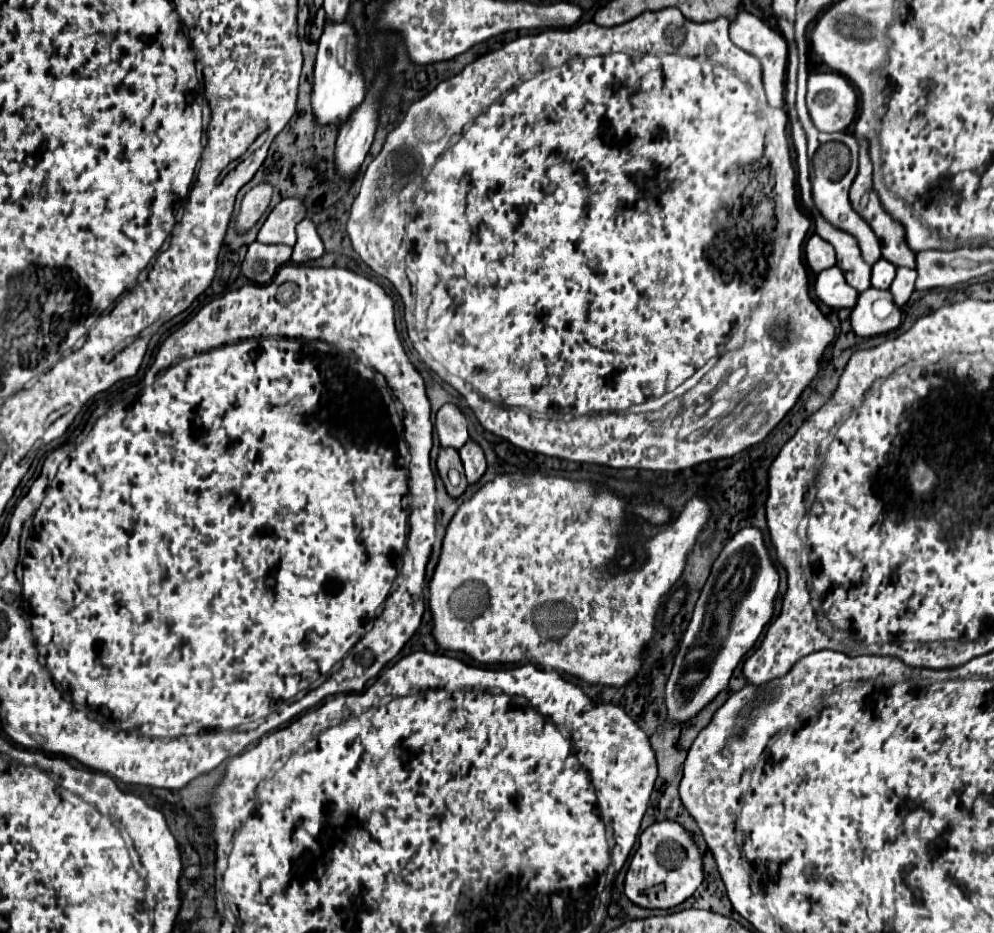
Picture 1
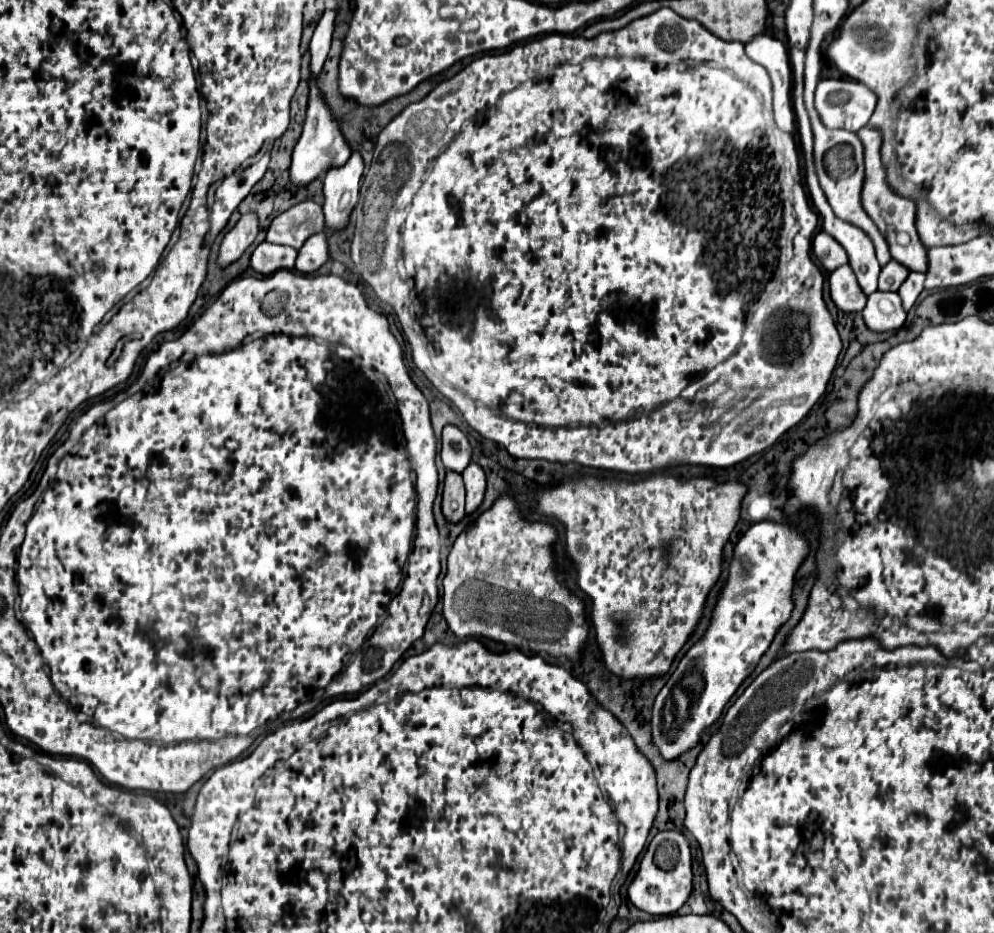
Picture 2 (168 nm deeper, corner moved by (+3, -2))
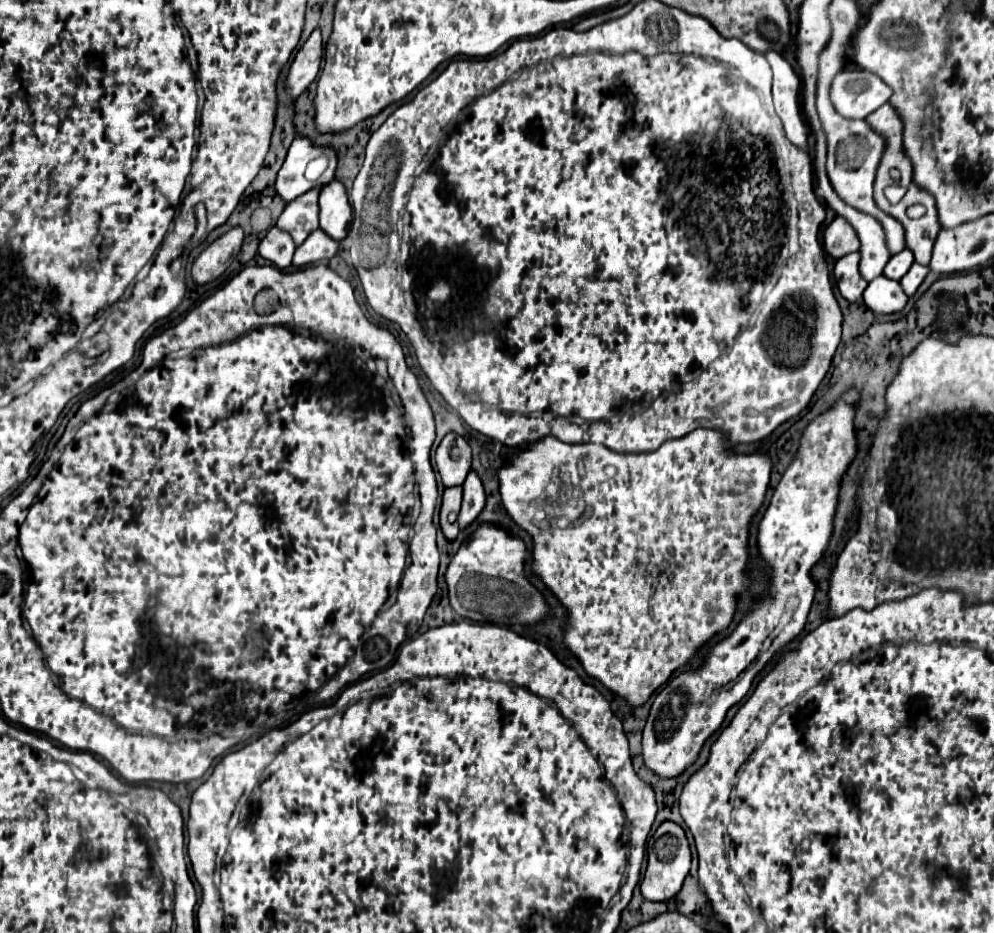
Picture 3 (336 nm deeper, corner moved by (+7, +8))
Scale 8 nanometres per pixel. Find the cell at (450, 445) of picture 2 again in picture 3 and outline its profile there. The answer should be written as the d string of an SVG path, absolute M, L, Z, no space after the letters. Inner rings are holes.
M447 433L435 453L435 463L445 487L463 485L467 473L471 471L469 443L457 433Z

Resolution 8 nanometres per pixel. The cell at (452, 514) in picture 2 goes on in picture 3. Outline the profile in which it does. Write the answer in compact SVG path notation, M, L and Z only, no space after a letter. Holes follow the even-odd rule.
M461 487L445 489L441 503L441 531L449 541L455 541L459 535L457 515L461 509Z

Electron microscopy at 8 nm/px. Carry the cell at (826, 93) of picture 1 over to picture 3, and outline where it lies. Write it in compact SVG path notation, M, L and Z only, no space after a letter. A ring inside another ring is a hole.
M843 71L835 77L831 87L831 101L835 109L849 119L865 119L869 113L889 101L893 89L875 73Z

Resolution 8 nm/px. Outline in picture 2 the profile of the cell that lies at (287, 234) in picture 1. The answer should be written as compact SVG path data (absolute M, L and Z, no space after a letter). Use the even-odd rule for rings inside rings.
M307 199L289 207L271 221L267 229L267 241L301 249L309 235L323 231L323 225L323 209L315 201Z

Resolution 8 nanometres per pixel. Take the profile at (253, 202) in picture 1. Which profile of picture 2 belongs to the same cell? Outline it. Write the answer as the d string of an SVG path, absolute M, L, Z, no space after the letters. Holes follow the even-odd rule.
M249 211L241 215L237 225L223 237L221 249L219 249L219 265L227 267L229 263L237 261L243 251L255 241L255 235L259 231L259 217L255 211Z

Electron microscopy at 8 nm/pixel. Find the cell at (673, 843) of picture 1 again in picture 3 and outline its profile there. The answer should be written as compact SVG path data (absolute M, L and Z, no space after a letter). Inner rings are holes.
M665 821L647 843L647 859L649 863L647 863L643 881L641 881L643 897L649 901L667 901L675 897L691 869L691 849L689 849L685 831L677 823Z

